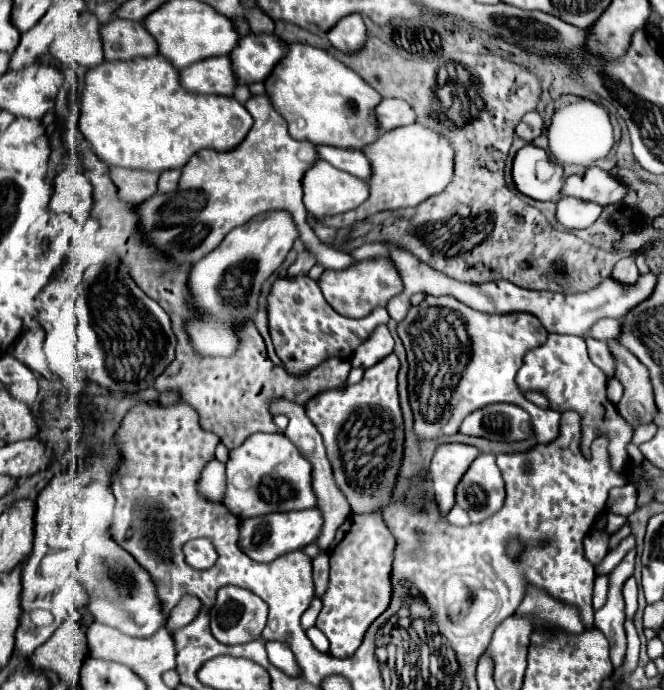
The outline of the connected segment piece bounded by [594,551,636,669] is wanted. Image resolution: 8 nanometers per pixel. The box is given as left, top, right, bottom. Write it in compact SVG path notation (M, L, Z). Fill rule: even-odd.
M629 551L628 555L614 567L608 575L608 599L602 609L594 615L594 625L606 635L610 641L610 659L614 669L618 669L624 661L626 653L626 633L624 633L624 597L622 585L633 575L636 560L636 551Z

